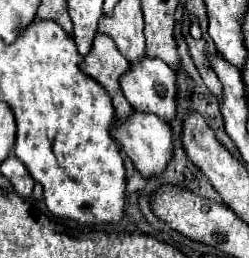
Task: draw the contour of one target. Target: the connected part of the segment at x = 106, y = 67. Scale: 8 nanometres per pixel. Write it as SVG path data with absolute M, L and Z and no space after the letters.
M102 34L96 36L94 48L90 50L90 56L84 58L80 68L84 74L94 78L110 94L118 118L126 118L132 112L120 88L120 78L126 72L130 72L130 62L118 52L118 48L108 36Z

